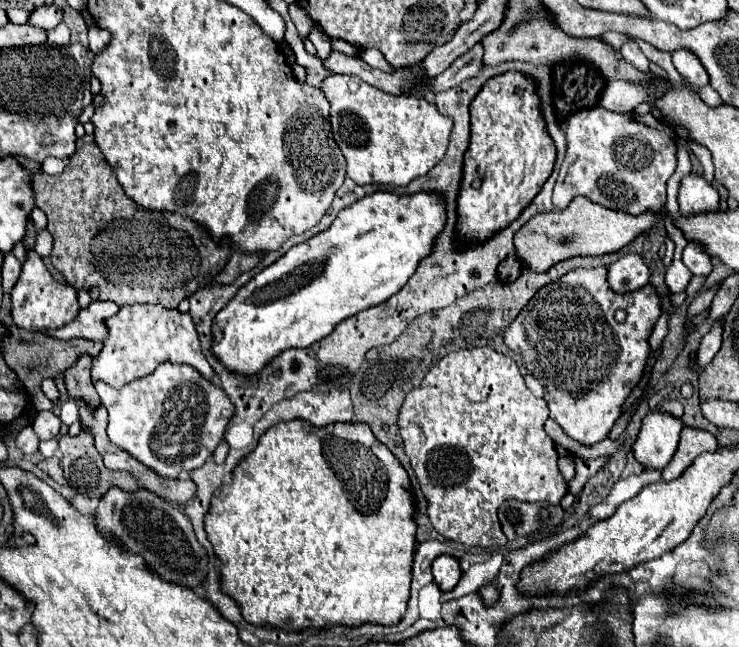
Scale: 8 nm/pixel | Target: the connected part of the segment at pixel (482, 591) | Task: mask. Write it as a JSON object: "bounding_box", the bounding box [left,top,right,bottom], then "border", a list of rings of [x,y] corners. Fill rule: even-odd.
{"bounding_box":[479,582,501,604],"border":[[[487,582],[485,586],[479,588],[479,596],[481,596],[483,604],[495,604],[499,600],[499,596],[501,596],[501,590],[493,582]]]}

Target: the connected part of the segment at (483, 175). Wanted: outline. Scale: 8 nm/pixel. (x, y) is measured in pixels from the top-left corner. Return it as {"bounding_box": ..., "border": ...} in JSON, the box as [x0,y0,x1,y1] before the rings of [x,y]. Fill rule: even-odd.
{"bounding_box":[459,72,557,242],"border":[[[503,72],[483,84],[471,102],[471,144],[459,194],[459,242],[481,242],[509,226],[543,188],[555,158],[557,150],[541,114],[537,84],[521,72]],[[517,90],[523,90],[523,96]]]}

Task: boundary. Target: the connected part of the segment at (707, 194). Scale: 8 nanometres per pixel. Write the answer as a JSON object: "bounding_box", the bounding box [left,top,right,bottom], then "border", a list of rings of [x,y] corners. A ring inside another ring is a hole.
{"bounding_box":[677,172,719,214],"border":[[[689,172],[681,184],[677,194],[681,214],[699,214],[699,212],[713,212],[719,210],[719,194],[717,190],[695,172]]]}

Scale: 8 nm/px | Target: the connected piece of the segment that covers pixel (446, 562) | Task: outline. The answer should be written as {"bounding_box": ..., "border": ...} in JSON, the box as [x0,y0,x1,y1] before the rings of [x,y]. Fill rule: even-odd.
{"bounding_box":[433,554,461,592],"border":[[[441,554],[433,560],[433,576],[435,576],[435,582],[437,586],[447,592],[447,590],[453,590],[461,578],[461,568],[459,568],[459,562],[457,558],[453,556],[447,556],[447,554]]]}

